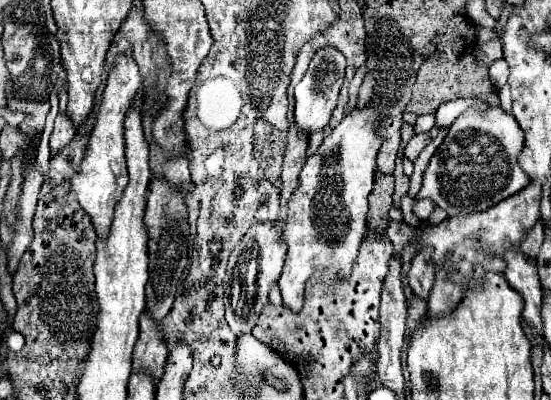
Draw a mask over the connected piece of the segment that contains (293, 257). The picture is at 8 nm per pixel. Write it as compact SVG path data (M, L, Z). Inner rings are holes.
M372 105L352 109L332 131L326 133L320 149L306 159L300 173L300 187L290 197L284 241L288 245L282 275L278 279L282 299L292 311L302 309L304 283L316 269L348 273L360 241L366 233L368 195L374 185L376 153L380 137L374 131L378 113Z

